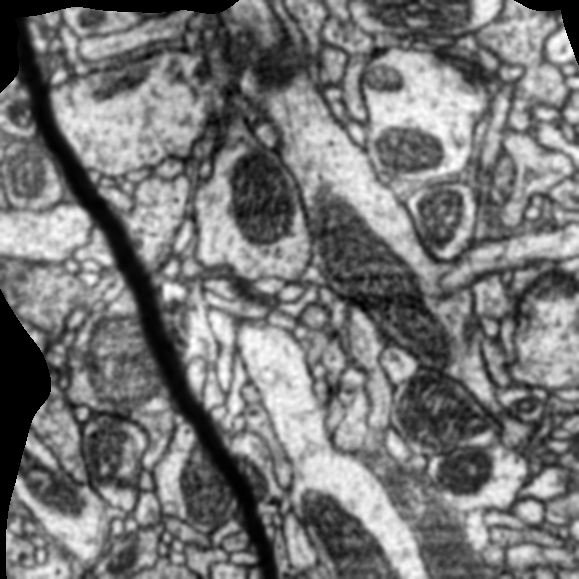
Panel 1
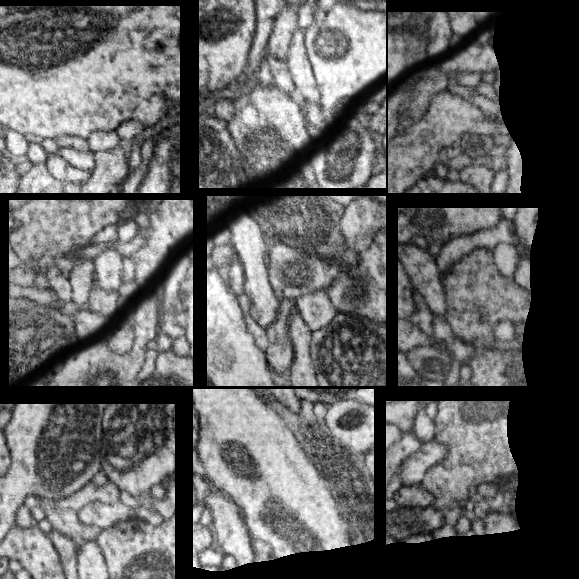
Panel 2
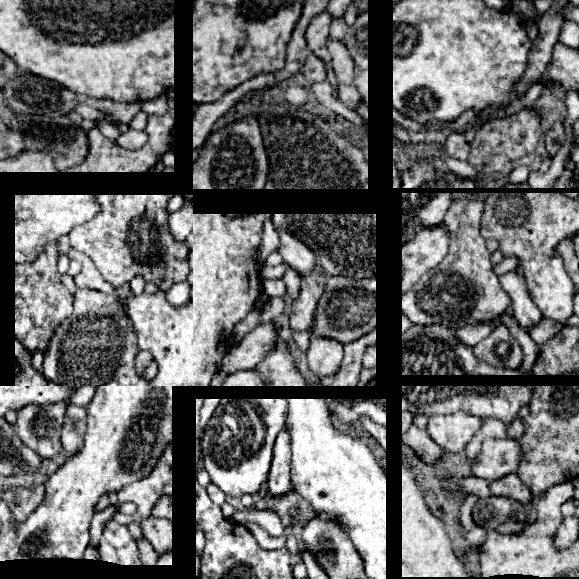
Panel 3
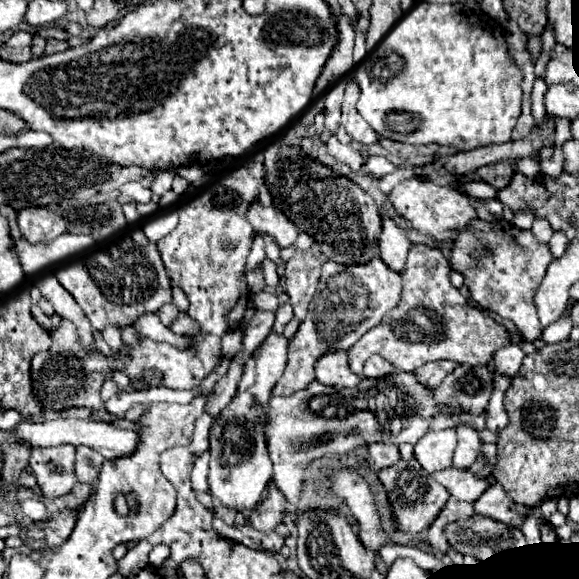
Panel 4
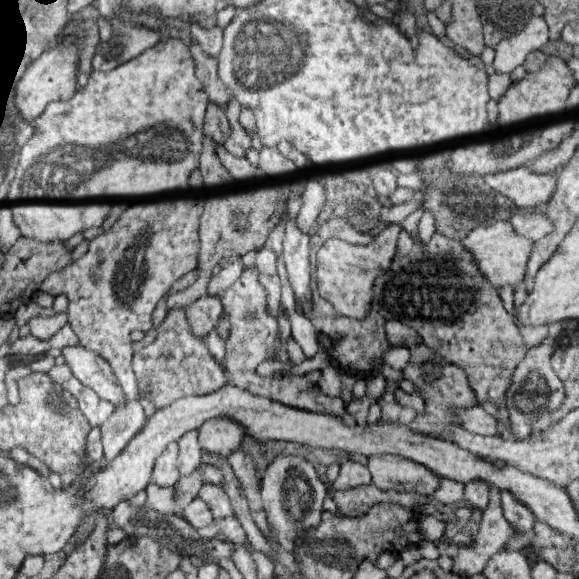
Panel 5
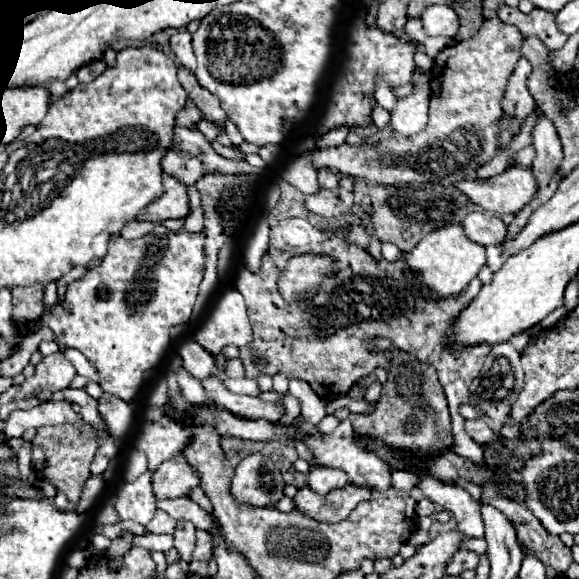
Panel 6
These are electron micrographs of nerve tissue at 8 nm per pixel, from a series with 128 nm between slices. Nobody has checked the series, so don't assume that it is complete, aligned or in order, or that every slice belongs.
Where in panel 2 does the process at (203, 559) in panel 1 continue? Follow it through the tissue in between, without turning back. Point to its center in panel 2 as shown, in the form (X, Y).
(68, 552)

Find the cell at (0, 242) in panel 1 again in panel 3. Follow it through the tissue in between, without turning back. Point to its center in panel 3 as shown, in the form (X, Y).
(57, 206)

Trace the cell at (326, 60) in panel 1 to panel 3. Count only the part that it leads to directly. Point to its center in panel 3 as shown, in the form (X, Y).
(318, 33)

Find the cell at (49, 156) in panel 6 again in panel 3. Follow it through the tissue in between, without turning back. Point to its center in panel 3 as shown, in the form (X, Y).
(445, 52)

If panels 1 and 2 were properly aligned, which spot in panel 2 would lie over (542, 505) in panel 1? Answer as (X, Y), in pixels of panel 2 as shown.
(440, 462)

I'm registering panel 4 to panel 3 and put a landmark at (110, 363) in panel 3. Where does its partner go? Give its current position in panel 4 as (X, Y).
(85, 386)

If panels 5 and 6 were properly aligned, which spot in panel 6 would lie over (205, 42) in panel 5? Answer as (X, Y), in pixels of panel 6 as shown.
(182, 36)

